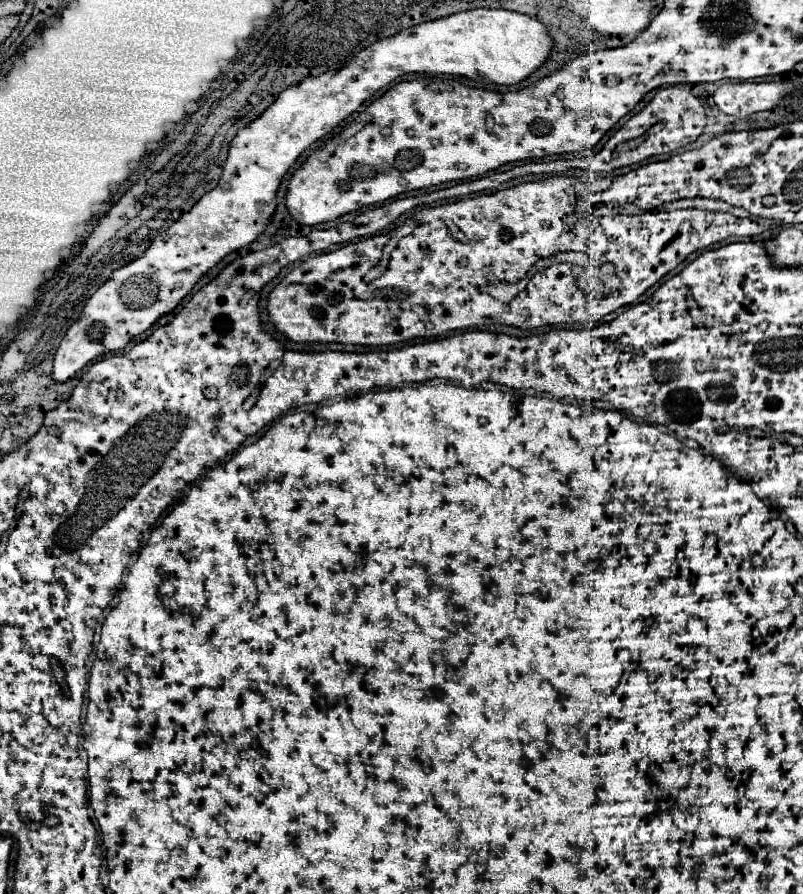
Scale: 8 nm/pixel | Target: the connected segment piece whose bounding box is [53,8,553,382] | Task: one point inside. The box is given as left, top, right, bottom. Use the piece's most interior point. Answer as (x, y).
(504, 47)

